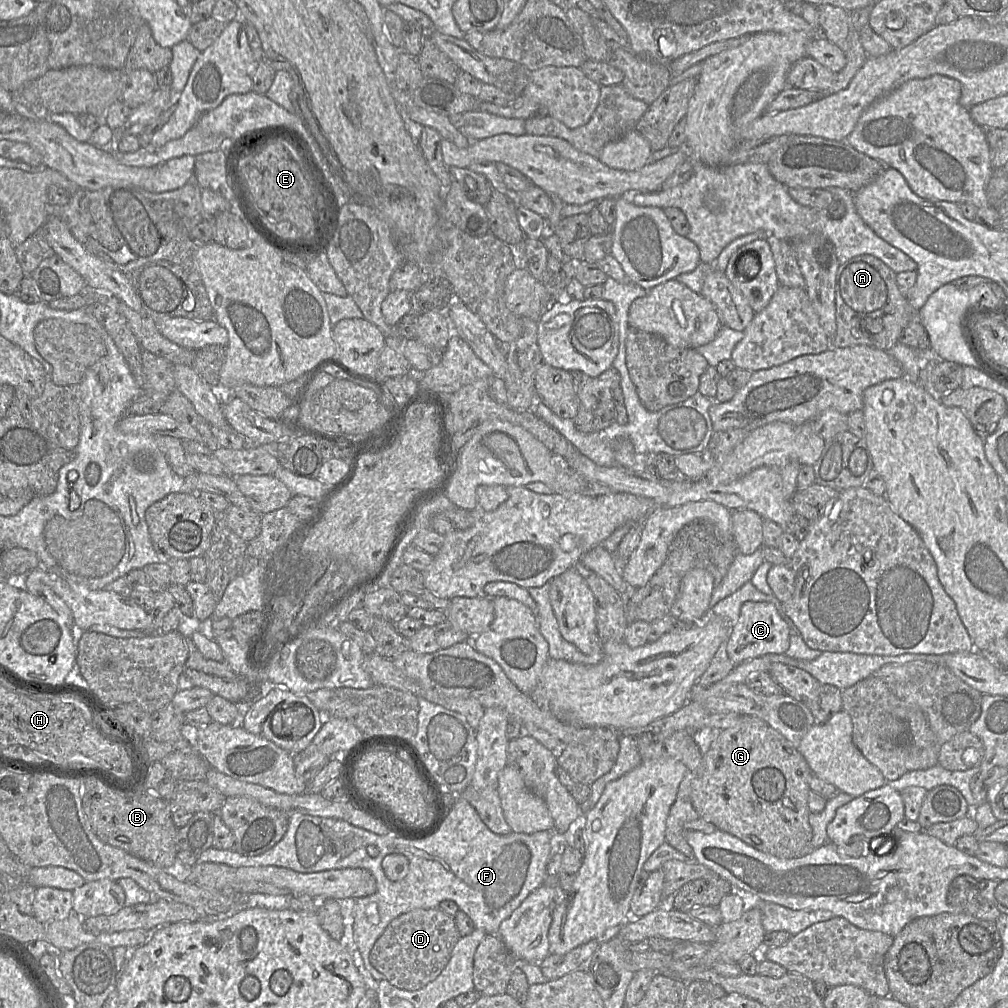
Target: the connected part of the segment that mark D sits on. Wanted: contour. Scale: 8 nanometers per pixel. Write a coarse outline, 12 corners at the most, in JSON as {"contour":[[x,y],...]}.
{"contour":[[415,909],[389,923],[369,961],[420,990],[460,937],[454,917]]}

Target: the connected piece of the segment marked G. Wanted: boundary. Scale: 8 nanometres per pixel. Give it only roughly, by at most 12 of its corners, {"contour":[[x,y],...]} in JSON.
{"contour":[[764,720],[716,732],[699,817],[762,852],[809,851],[811,769]]}

